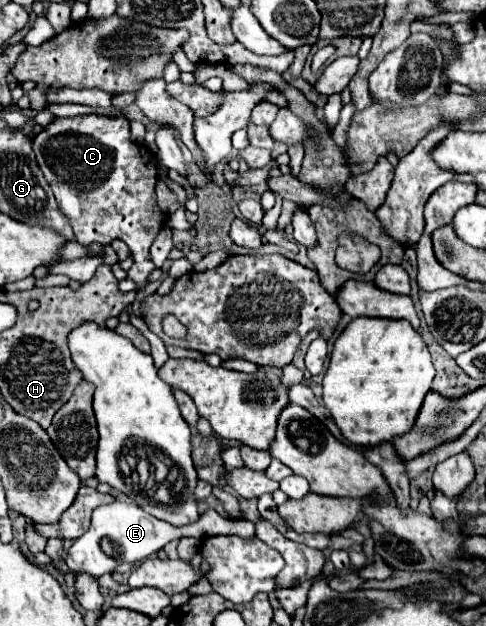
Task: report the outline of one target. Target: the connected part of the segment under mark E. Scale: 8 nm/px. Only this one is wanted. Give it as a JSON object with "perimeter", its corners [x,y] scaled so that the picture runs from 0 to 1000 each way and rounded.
{"perimeter":[[[230,800],[222,807],[206,807],[189,819],[185,845],[148,867],[132,896],[136,896],[140,909],[152,915],[177,912],[177,915],[189,915],[193,922],[206,922],[214,915],[230,915],[243,899],[280,899],[280,896],[305,893],[309,887],[325,883],[354,861],[370,861],[377,856],[416,861],[440,855],[488,855],[512,861],[525,856],[525,840],[502,831],[463,831],[444,816],[424,816],[403,834],[374,842],[358,842],[346,839],[342,832],[329,832],[329,829],[305,823],[276,804]]]}

